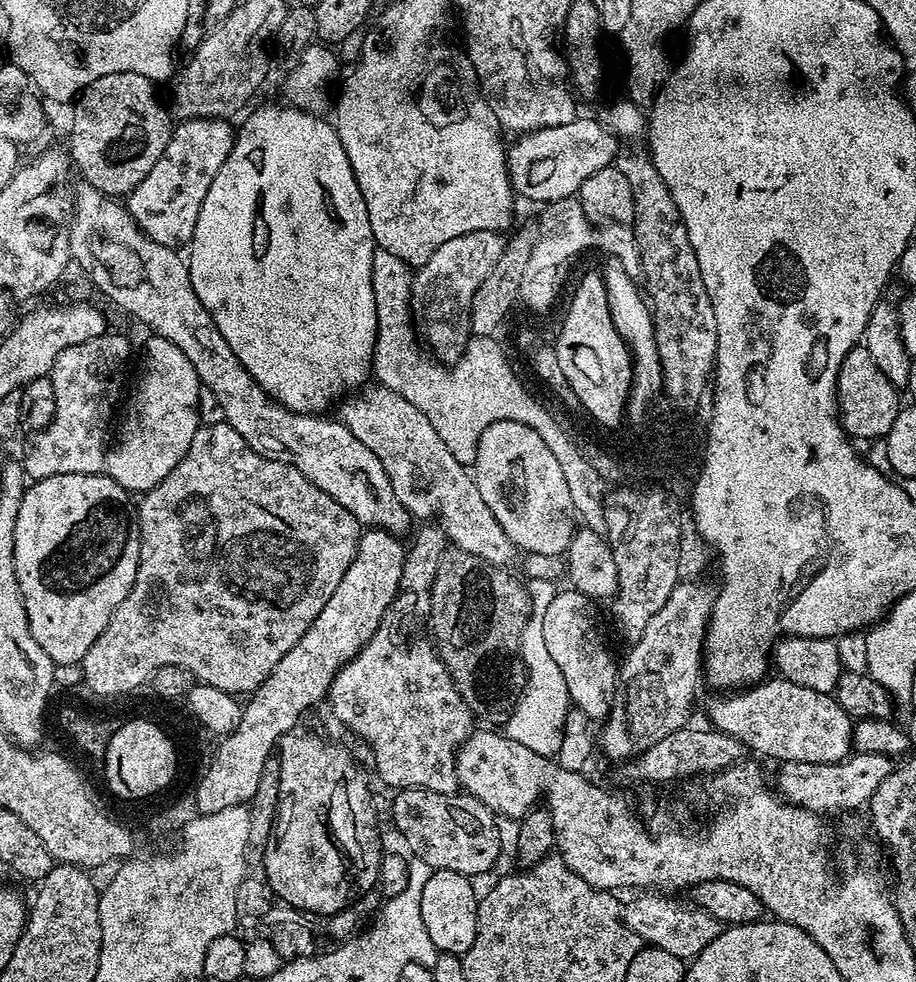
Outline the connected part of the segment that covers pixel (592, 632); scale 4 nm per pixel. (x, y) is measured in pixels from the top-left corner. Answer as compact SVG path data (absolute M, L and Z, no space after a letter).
M565 588L562 592L556 592L546 610L540 616L542 618L542 638L546 638L546 650L550 650L550 658L558 665L562 676L566 681L569 701L586 714L590 720L605 719L613 709L618 690L618 662L611 652L602 644L598 630L598 620L594 614L594 602L588 596L573 588Z

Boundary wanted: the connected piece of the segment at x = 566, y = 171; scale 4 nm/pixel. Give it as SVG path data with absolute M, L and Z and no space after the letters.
M577 118L562 126L533 131L517 140L520 141L506 152L508 177L513 193L528 200L549 202L575 197L590 174L609 167L618 156L617 137L599 119Z

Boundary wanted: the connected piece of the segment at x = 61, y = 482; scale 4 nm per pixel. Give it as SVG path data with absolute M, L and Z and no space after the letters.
M54 474L54 478L42 478L29 483L22 498L22 506L18 506L14 556L16 558L18 584L22 590L22 598L26 602L26 612L34 642L38 642L38 646L42 646L42 650L46 650L46 654L50 654L53 665L79 665L83 661L86 650L90 650L90 646L94 646L94 642L102 634L102 630L106 630L114 610L118 610L118 606L122 606L126 594L130 594L130 590L134 586L134 578L138 574L138 566L140 565L140 521L133 493L127 492L123 486L114 482L112 477L107 474Z

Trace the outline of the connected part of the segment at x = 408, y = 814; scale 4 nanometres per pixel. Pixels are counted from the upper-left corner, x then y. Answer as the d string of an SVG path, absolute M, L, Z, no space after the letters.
M401 788L393 796L396 797L392 800L392 820L415 859L426 862L434 870L454 870L469 878L477 878L495 866L500 856L498 820L485 804L478 802L478 798L467 794L438 794L429 788Z

